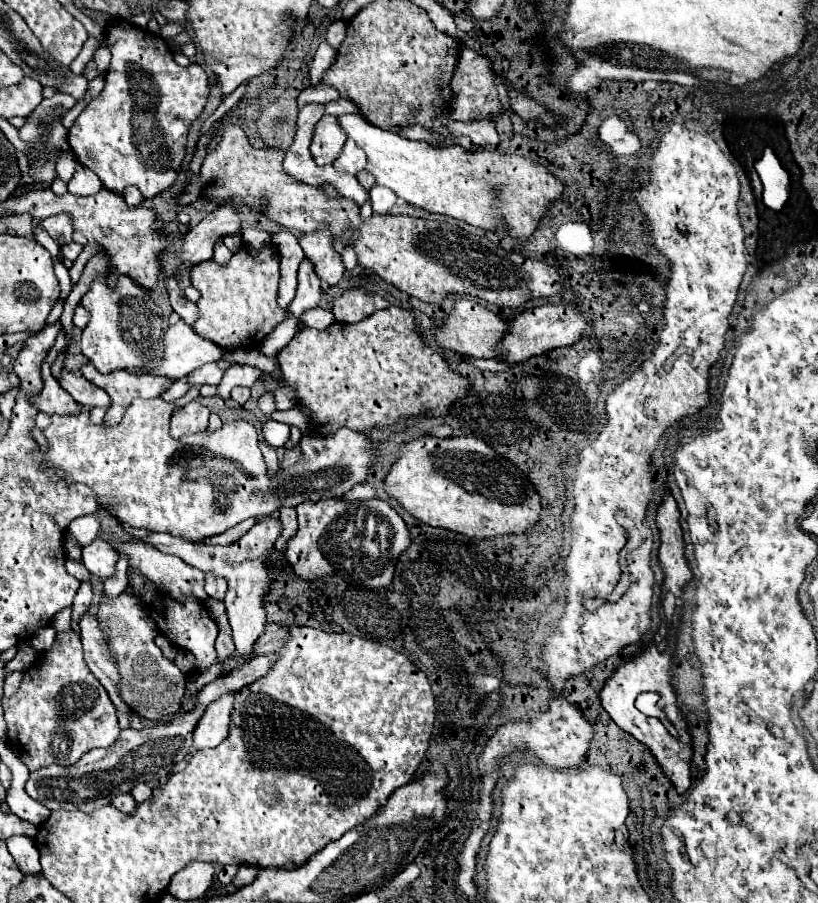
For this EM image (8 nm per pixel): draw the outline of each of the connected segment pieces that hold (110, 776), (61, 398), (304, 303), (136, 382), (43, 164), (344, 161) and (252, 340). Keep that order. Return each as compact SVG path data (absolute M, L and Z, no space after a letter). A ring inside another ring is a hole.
M269 653L263 657L253 657L243 667L233 669L225 677L219 677L219 679L211 681L209 685L205 685L201 689L201 693L197 695L195 707L191 711L181 709L169 721L159 723L155 727L141 729L141 731L123 729L121 737L115 745L111 745L109 749L93 749L93 751L85 753L79 759L79 763L75 763L71 767L49 765L49 767L33 771L25 785L27 795L51 811L57 811L57 809L93 811L93 809L99 809L99 807L111 803L113 795L129 793L131 785L135 785L137 779L149 783L153 779L169 775L173 771L173 767L187 757L191 743L193 743L193 731L197 727L197 719L203 715L207 705L217 701L219 695L237 693L241 687L263 677L267 673L267 669L273 665L273 661L275 661L275 653Z
M63 327L61 328L54 346L50 349L41 368L43 389L37 395L29 397L29 403L37 407L39 411L47 415L65 415L65 413L77 413L79 405L73 401L73 397L63 391L63 387L57 383L57 379L51 374L51 365L56 360L59 352L66 346L66 337Z
M303 259L299 265L299 287L295 299L289 303L289 313L297 319L297 331L305 329L301 317L309 309L317 309L319 301L323 299L321 293L321 281L313 271L313 263L309 259Z
M87 363L81 369L81 375L85 375L85 379L89 379L97 387L101 387L111 397L111 405L109 405L107 415L105 415L107 425L119 423L125 409L131 405L133 399L137 399L137 397L141 397L141 399L159 397L161 391L165 391L173 385L173 381L167 377L133 375L129 371L113 371L109 375L101 375L93 367L93 363Z
M55 93L51 99L43 99L41 105L37 105L33 109L31 115L27 115L25 125L19 129L19 139L23 143L27 143L27 159L31 159L31 169L29 169L29 177L35 183L51 183L55 179L55 165L57 159L61 157L61 143L67 139L67 129L61 123L61 117L67 115L67 111L77 103L77 99L73 99L67 93Z
M347 139L345 141L345 147L341 151L341 155L335 159L333 167L337 171L345 171L345 173L351 173L351 175L357 175L363 167L365 167L365 153L353 143L353 139Z
M243 243L227 265L219 265L213 259L195 265L191 269L191 285L199 289L201 297L197 301L199 317L191 327L197 335L217 343L225 351L259 349L257 345L287 319L287 311L277 303L279 263L279 251L271 243L263 249L251 249Z

